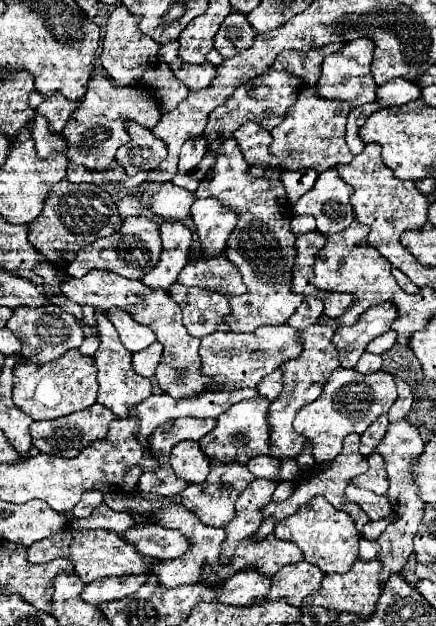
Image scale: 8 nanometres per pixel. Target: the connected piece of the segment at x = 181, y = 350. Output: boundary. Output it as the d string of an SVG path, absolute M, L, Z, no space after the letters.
M91 270L83 278L69 278L69 282L63 284L63 294L77 302L77 304L89 304L95 308L101 308L103 312L111 308L123 308L129 312L139 324L147 324L155 334L157 340L163 344L163 356L155 372L155 380L163 388L165 394L173 398L191 398L197 396L205 390L209 384L201 374L199 374L199 344L201 340L191 336L183 322L181 322L181 308L177 302L171 298L169 292L165 290L155 290L145 286L141 280L129 280L121 278L119 274L107 272L107 270Z

